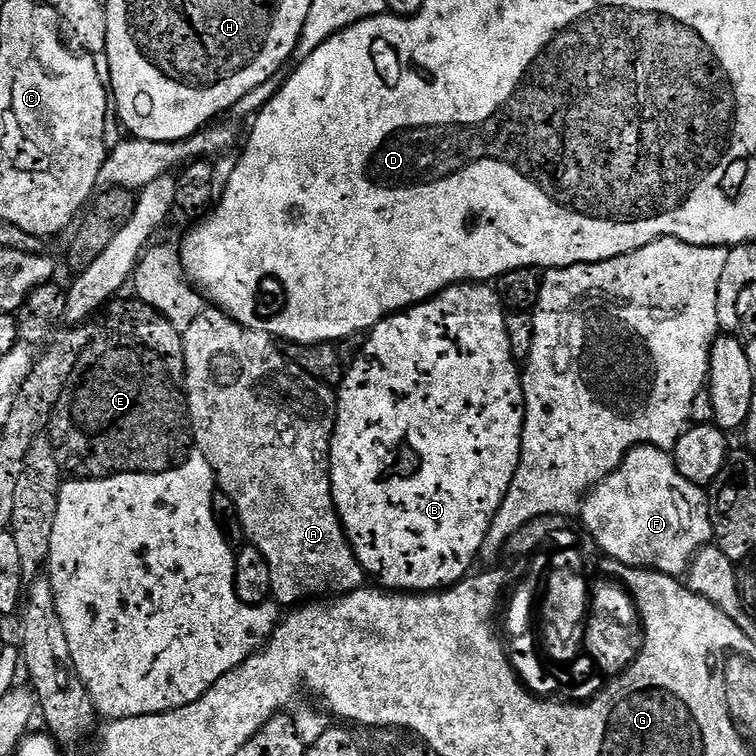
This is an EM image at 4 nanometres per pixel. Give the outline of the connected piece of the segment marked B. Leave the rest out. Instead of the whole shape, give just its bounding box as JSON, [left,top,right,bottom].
[329,282,524,594]

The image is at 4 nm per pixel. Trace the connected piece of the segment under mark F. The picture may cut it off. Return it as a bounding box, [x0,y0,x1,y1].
[578,444,712,577]

